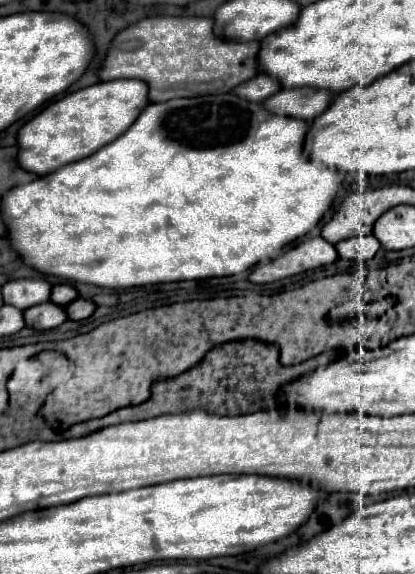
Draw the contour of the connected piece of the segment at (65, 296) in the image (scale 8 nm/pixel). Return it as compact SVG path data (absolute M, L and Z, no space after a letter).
M54 285L52 287L52 295L50 295L50 301L60 305L60 307L66 307L68 303L72 303L74 299L78 297L76 289L72 285Z

